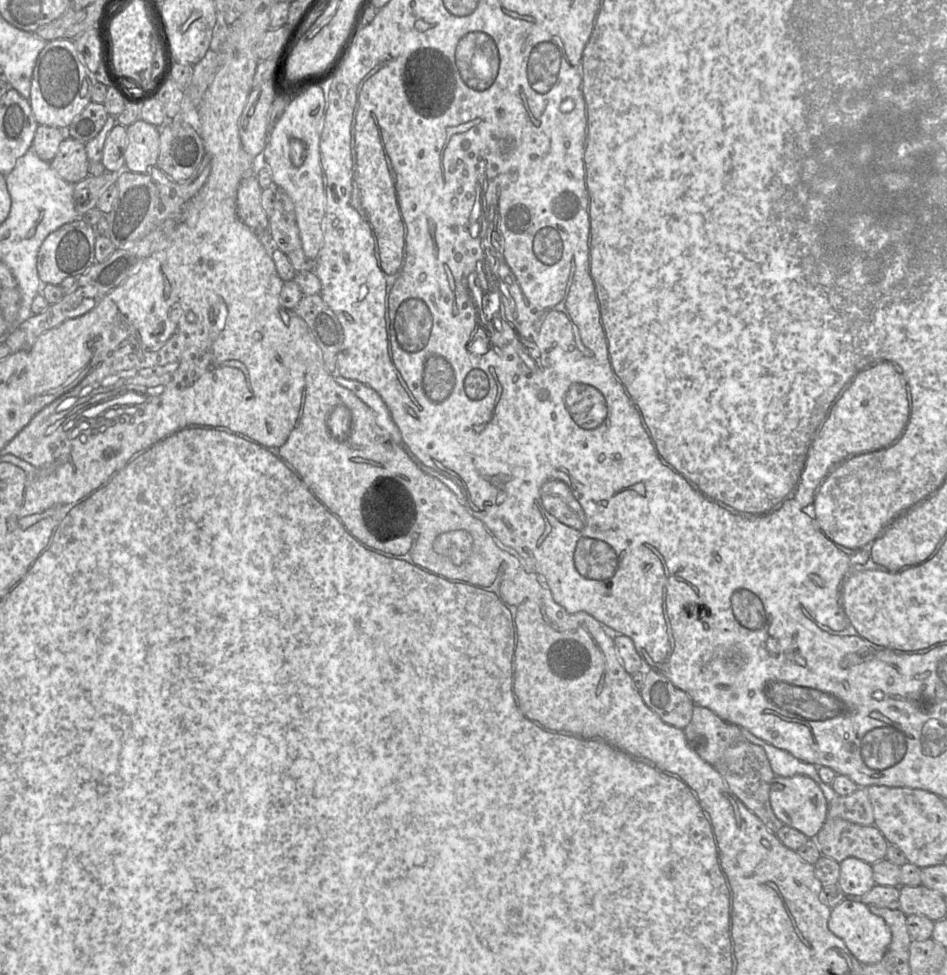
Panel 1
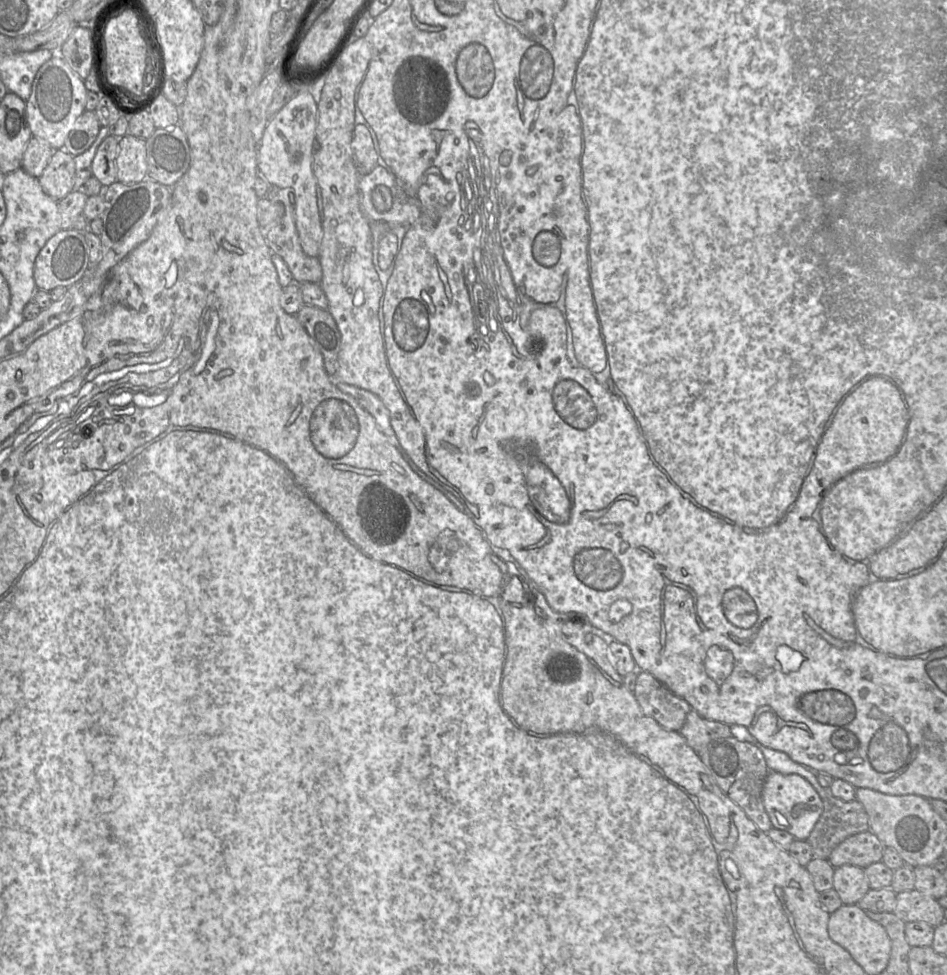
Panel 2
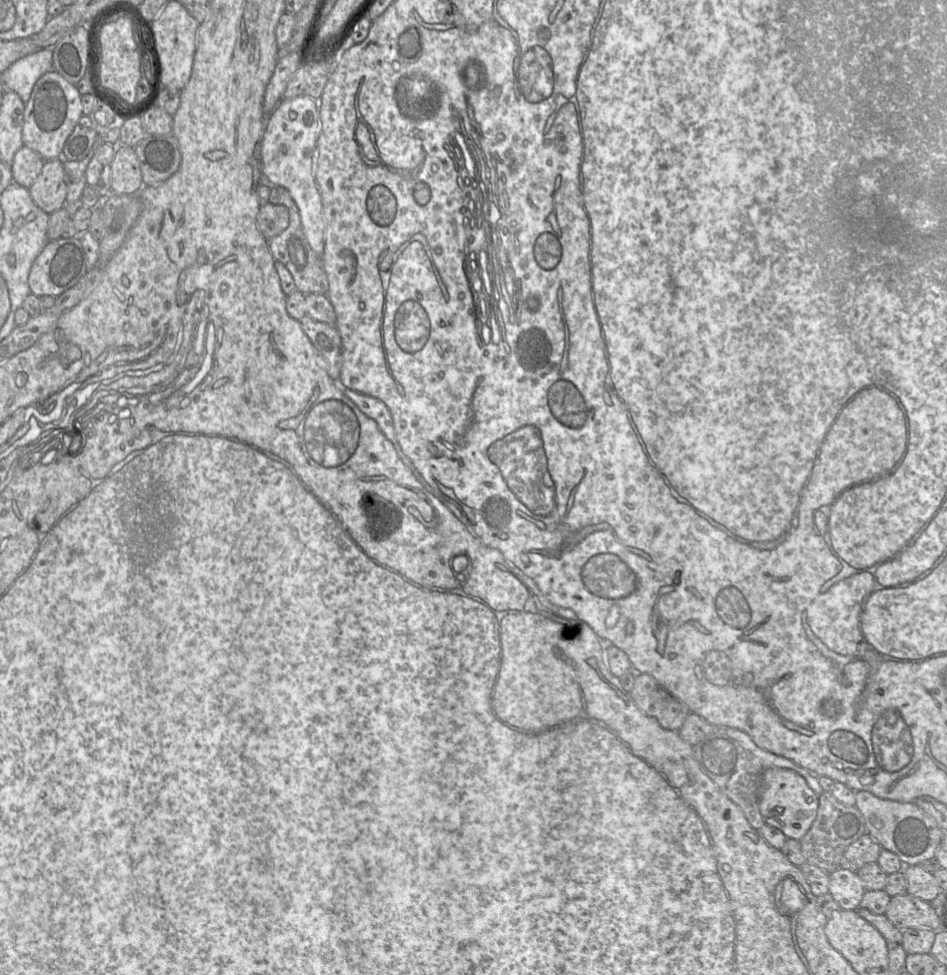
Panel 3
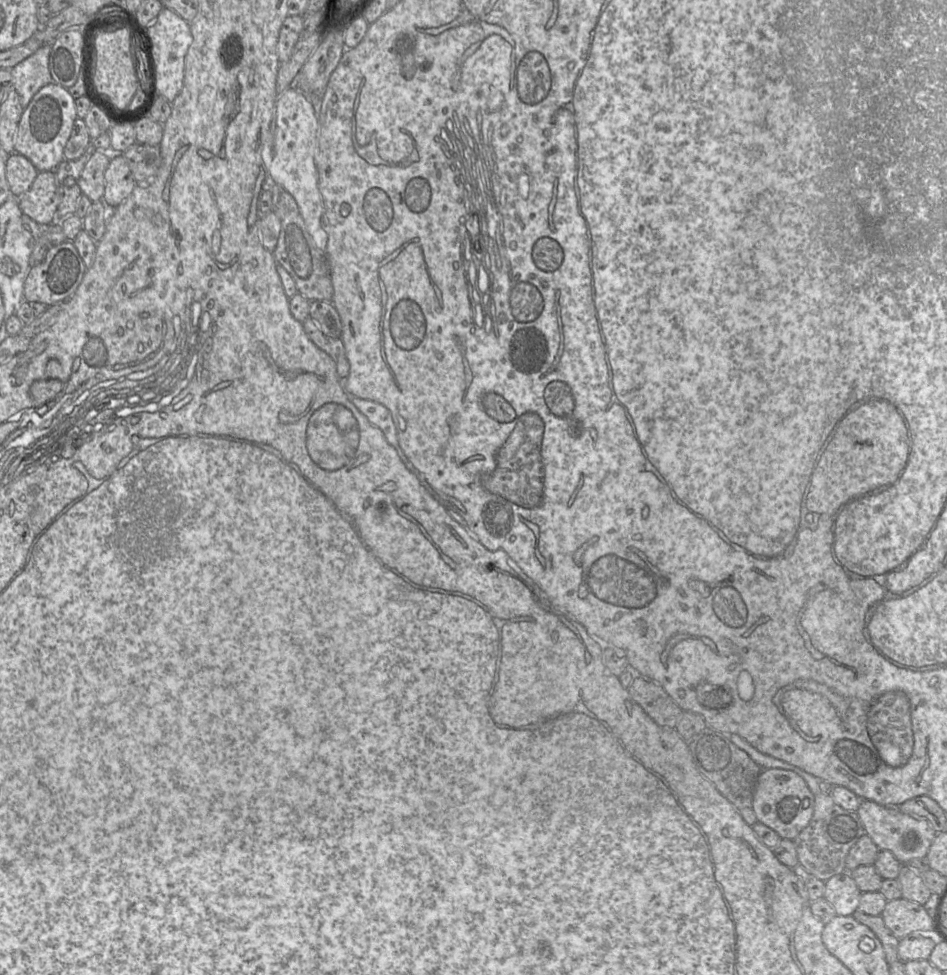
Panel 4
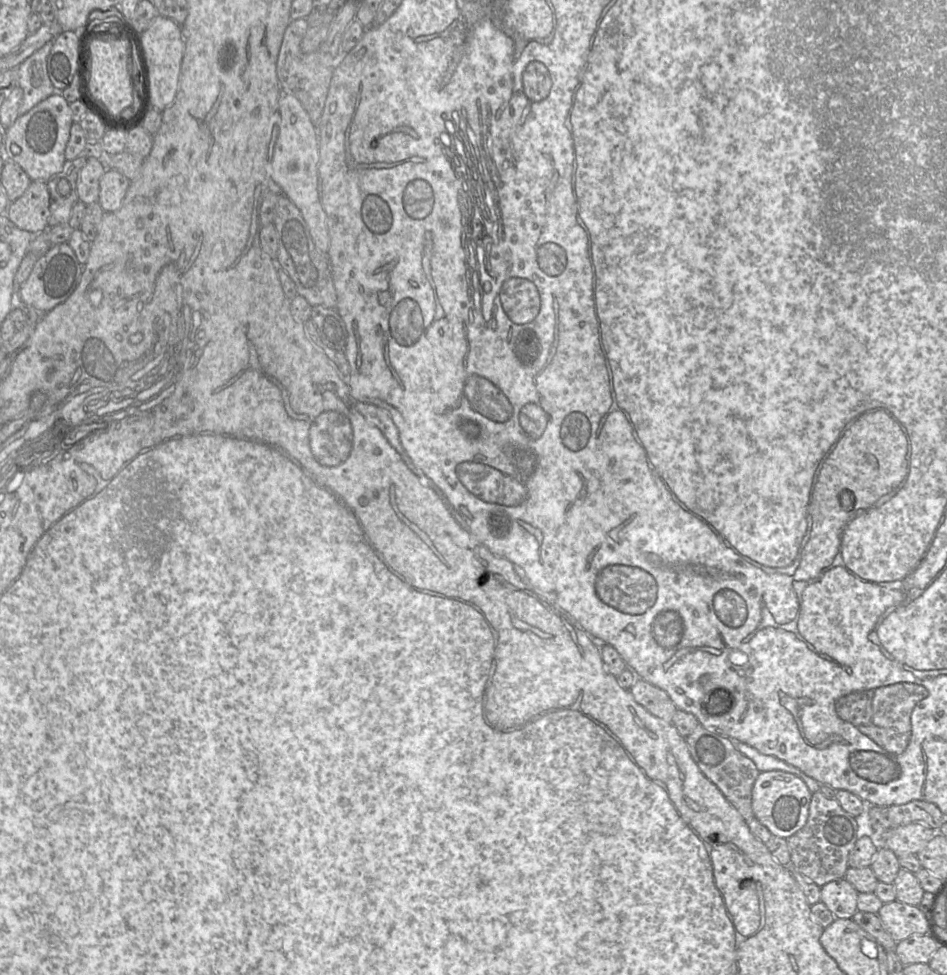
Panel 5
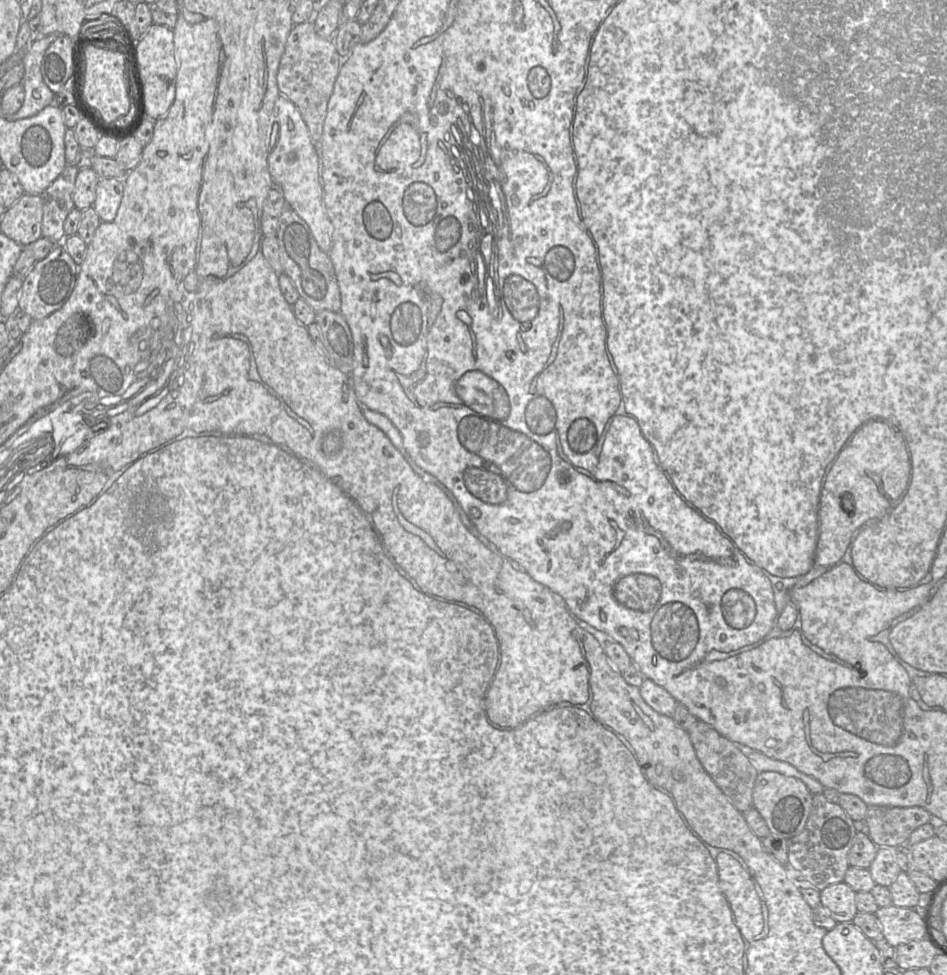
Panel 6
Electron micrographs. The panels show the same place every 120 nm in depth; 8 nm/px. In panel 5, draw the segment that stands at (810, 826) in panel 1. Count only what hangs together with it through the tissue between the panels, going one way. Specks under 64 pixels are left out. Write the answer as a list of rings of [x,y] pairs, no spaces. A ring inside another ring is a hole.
[[[779,770],[760,772],[752,789],[754,817],[775,837],[789,838],[802,829],[809,817],[812,794],[798,776]]]

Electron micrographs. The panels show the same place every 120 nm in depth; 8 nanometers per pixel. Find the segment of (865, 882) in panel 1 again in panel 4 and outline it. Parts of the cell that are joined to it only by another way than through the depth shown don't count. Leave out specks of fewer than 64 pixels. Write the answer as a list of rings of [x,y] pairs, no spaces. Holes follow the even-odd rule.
[[[848,871],[825,881],[824,898],[832,905],[837,915],[850,916],[857,911],[861,893]]]

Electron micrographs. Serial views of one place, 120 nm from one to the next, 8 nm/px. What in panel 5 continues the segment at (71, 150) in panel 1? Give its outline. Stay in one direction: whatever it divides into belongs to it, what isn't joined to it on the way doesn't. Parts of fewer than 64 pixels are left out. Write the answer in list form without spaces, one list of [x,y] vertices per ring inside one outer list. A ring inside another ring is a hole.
[[[32,181],[26,191],[9,204],[6,215],[15,226],[32,234],[48,229],[50,194],[47,182]]]

